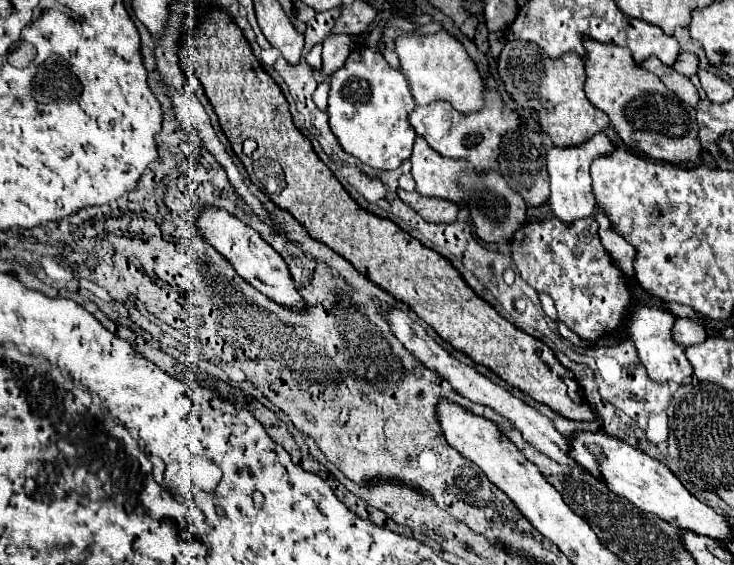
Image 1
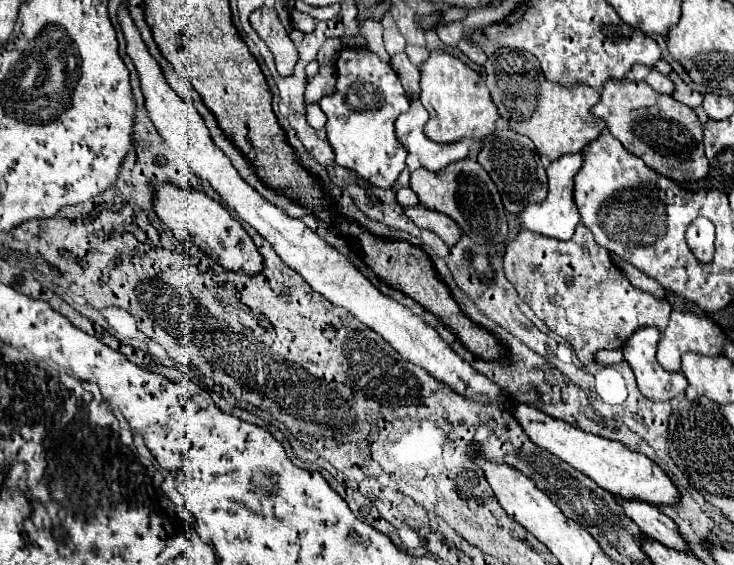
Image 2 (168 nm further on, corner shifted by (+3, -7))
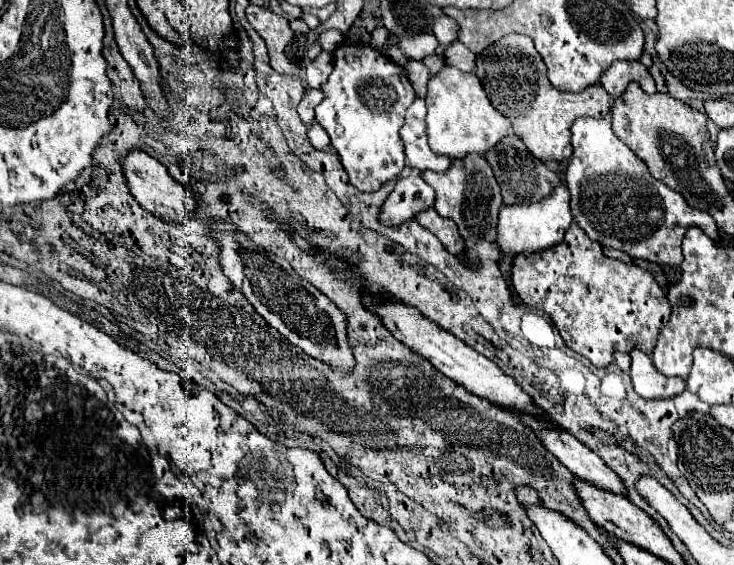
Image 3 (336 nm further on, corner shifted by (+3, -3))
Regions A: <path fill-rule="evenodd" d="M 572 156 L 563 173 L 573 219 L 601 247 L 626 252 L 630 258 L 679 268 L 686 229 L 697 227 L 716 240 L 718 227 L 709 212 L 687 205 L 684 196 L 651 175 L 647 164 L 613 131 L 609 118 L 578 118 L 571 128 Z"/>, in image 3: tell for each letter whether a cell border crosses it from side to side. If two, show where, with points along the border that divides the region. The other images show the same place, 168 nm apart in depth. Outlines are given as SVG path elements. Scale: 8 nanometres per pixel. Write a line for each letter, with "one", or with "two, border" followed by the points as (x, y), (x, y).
A: one

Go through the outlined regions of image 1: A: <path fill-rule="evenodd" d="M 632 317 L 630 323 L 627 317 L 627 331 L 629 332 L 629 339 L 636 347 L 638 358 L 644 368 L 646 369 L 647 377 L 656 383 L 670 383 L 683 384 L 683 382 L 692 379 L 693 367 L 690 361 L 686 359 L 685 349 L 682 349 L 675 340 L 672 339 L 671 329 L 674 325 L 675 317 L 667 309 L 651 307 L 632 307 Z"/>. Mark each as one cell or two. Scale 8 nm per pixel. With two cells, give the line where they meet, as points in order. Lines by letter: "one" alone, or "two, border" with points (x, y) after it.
A: one

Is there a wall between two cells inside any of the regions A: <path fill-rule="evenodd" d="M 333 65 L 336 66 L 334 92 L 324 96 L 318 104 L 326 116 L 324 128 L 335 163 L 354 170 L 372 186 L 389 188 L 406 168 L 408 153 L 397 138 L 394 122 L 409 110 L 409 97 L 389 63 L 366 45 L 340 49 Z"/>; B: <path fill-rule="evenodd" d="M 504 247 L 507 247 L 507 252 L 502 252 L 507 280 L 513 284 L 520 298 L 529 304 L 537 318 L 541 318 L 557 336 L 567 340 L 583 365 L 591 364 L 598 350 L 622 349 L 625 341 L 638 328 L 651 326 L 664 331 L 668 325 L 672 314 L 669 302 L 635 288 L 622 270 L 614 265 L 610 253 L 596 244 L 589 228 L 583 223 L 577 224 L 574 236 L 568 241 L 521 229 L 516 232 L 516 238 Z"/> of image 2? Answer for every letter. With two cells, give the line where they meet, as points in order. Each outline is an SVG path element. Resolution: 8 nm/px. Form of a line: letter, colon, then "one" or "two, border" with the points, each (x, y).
A: one
B: one

